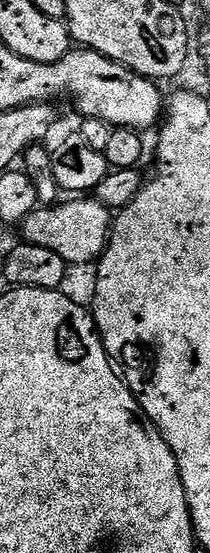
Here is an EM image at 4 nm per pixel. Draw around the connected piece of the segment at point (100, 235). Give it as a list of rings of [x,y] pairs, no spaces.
[[[72,197],[69,199],[72,199],[69,203],[61,201],[55,207],[41,205],[36,208],[34,213],[30,213],[30,217],[26,217],[26,221],[22,224],[23,242],[42,245],[46,249],[58,253],[58,257],[62,257],[67,264],[96,263],[108,247],[108,238],[112,236],[113,212],[109,208],[103,207],[100,200],[95,197]]]

